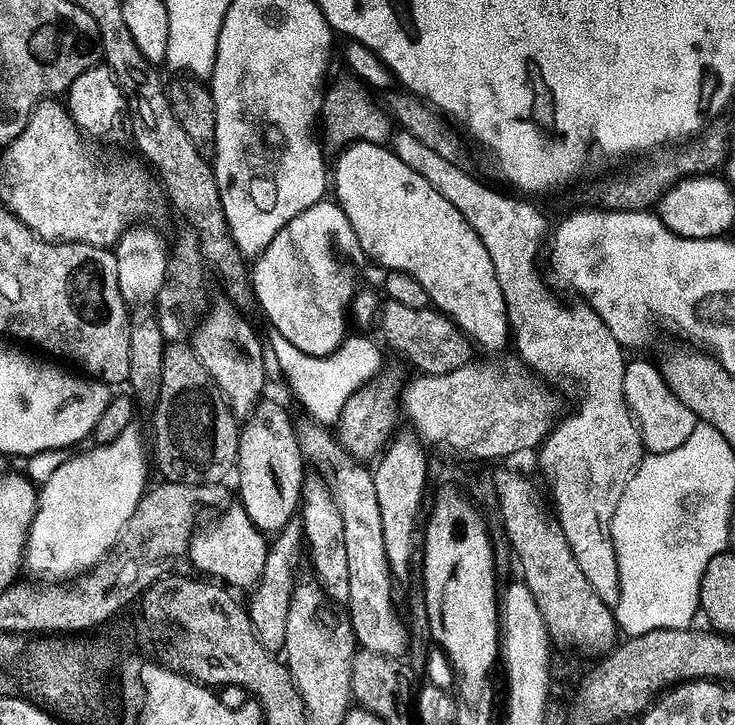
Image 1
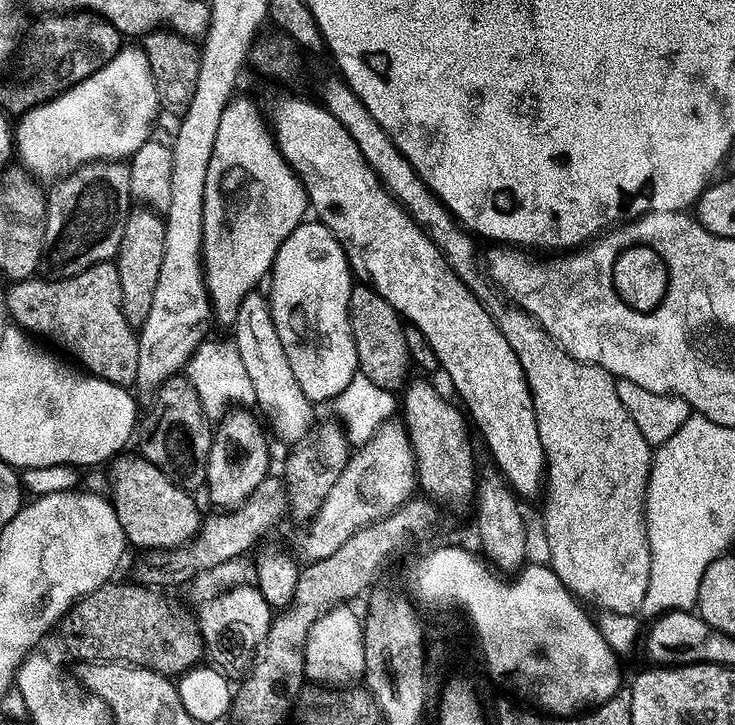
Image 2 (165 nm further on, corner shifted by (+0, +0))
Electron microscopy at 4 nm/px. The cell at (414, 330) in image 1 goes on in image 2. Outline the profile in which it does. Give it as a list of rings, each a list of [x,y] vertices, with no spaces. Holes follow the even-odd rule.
[[[360,282],[353,287],[350,294],[348,317],[354,338],[358,372],[380,388],[396,390],[401,383],[400,388],[409,379],[408,366],[410,367],[406,339],[403,338],[405,325],[402,323],[400,313],[395,312],[390,302],[379,296],[375,288]]]

